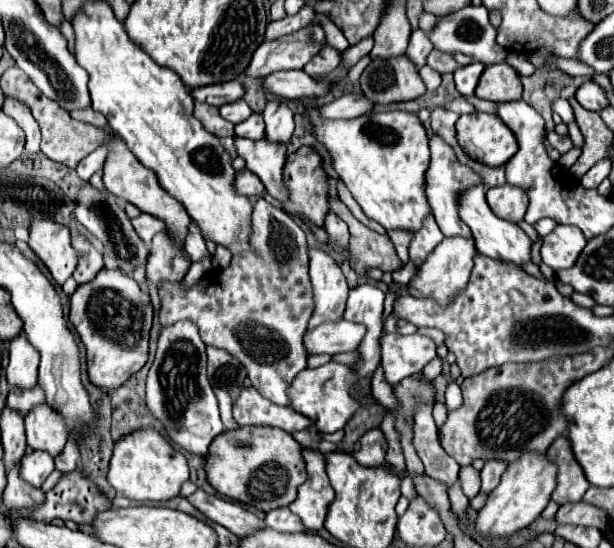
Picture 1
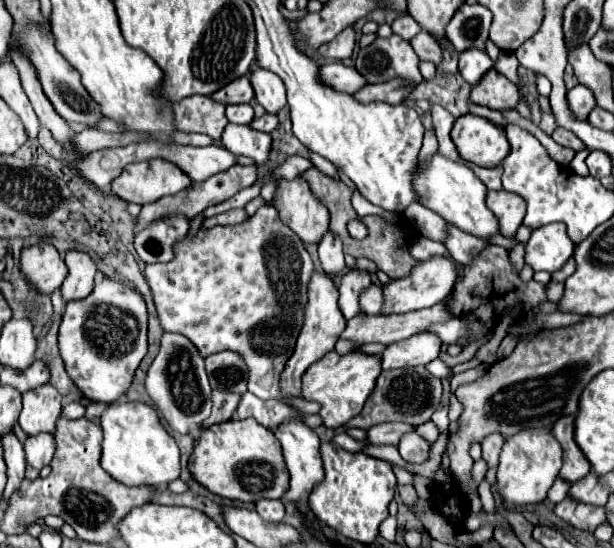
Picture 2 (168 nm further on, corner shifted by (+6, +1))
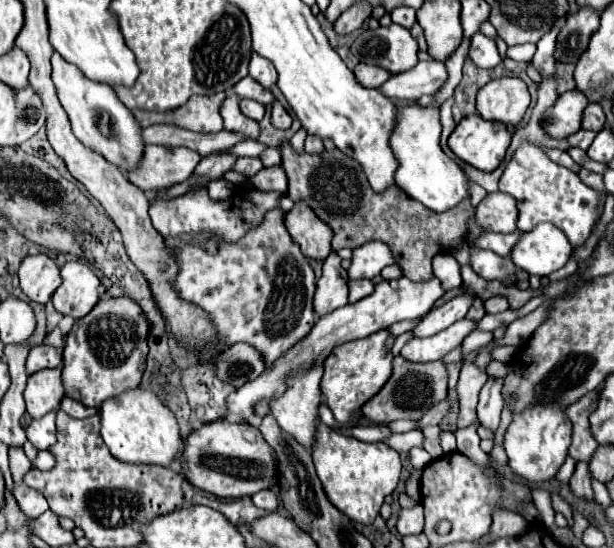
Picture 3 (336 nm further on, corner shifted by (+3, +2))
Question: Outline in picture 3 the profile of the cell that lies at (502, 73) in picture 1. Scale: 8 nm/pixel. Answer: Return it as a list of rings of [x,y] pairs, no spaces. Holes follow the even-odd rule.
[[[503,77],[487,83],[477,93],[477,113],[487,121],[517,127],[529,107],[527,85],[517,77]]]

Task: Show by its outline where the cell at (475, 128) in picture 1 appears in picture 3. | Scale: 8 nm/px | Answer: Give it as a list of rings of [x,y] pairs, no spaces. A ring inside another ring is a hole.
[[[467,115],[449,135],[447,143],[457,159],[489,173],[503,161],[507,143],[511,143],[511,133],[497,121],[485,121],[481,115]]]

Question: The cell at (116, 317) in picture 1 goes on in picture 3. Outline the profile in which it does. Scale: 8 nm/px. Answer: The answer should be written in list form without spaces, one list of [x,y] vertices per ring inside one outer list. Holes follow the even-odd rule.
[[[109,297],[101,299],[87,317],[81,317],[75,321],[73,331],[65,339],[63,349],[63,387],[65,395],[87,405],[87,407],[101,407],[103,401],[121,395],[123,391],[131,387],[139,387],[143,371],[145,371],[145,359],[147,359],[147,319],[143,319],[143,311],[139,311],[139,305],[133,299],[127,297]]]

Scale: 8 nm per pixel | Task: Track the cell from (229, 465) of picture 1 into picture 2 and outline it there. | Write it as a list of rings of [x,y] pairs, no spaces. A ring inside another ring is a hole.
[[[252,418],[228,420],[204,430],[190,456],[188,468],[196,482],[216,496],[258,502],[262,498],[280,498],[288,490],[290,472],[284,462],[282,446],[272,430]]]

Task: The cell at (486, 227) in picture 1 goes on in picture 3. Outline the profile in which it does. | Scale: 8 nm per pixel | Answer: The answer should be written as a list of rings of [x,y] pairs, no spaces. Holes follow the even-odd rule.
[[[419,103],[397,107],[397,119],[393,133],[389,137],[393,155],[399,163],[395,171],[395,183],[411,197],[433,211],[447,211],[455,207],[461,199],[469,197],[469,179],[463,169],[449,159],[441,145],[441,121],[437,107],[421,107]]]

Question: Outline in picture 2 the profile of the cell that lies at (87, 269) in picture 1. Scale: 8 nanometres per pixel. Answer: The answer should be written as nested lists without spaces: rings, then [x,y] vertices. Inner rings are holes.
[[[72,248],[66,252],[66,266],[68,276],[62,284],[64,300],[70,302],[88,296],[94,288],[94,276],[96,276],[96,264],[90,258],[90,254]]]

